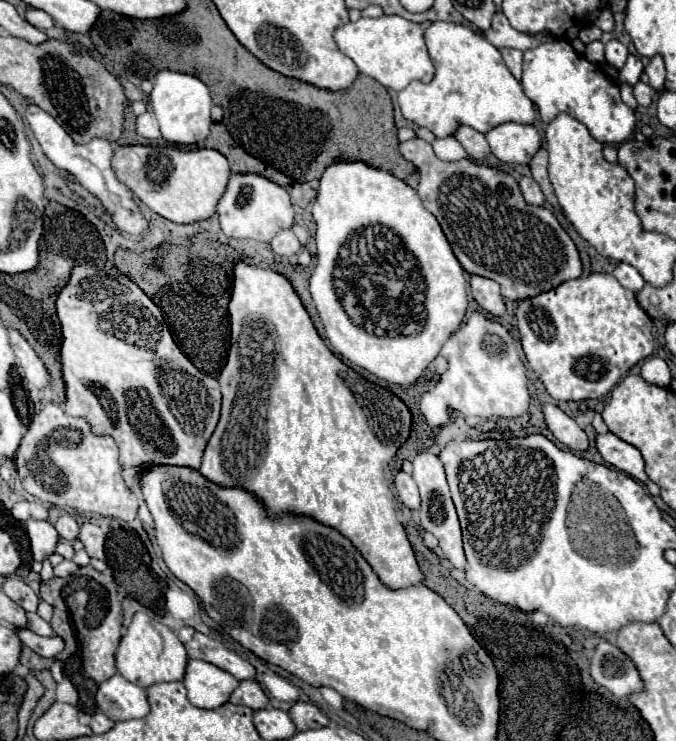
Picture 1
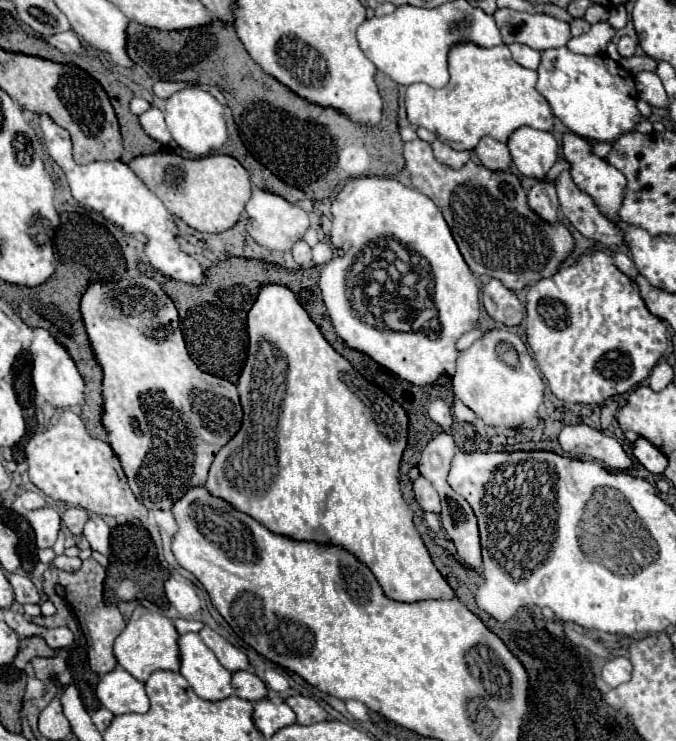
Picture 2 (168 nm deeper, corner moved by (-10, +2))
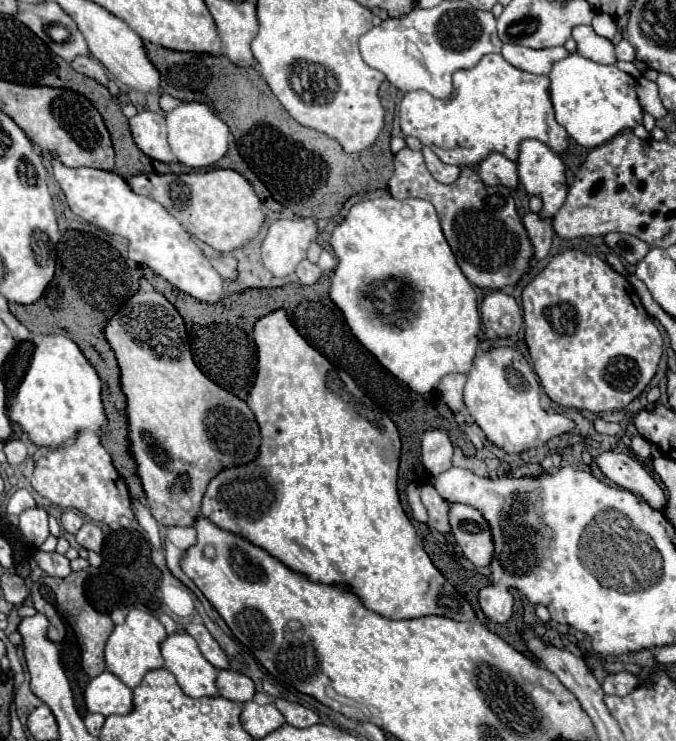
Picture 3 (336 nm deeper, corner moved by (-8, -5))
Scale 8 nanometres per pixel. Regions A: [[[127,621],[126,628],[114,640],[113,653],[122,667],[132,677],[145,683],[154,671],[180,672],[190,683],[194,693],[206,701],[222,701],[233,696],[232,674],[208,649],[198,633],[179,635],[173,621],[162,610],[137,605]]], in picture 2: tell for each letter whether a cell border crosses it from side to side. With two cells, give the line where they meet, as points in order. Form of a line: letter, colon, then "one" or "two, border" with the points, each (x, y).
A: two, border (180, 635), (177, 639), (179, 671)

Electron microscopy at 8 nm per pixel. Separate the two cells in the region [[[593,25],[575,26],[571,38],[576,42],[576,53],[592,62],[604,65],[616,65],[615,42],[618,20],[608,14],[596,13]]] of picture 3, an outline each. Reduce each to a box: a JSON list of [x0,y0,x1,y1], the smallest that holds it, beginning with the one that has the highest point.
[[593,13,619,41],[571,25,616,65]]

